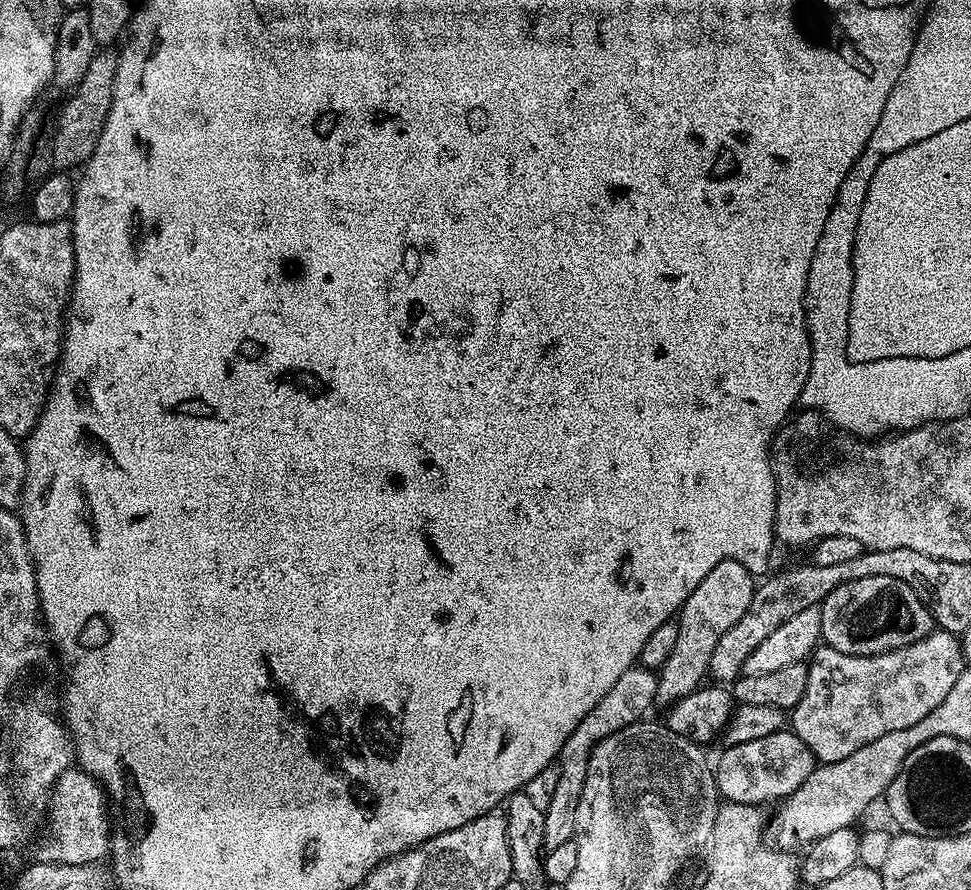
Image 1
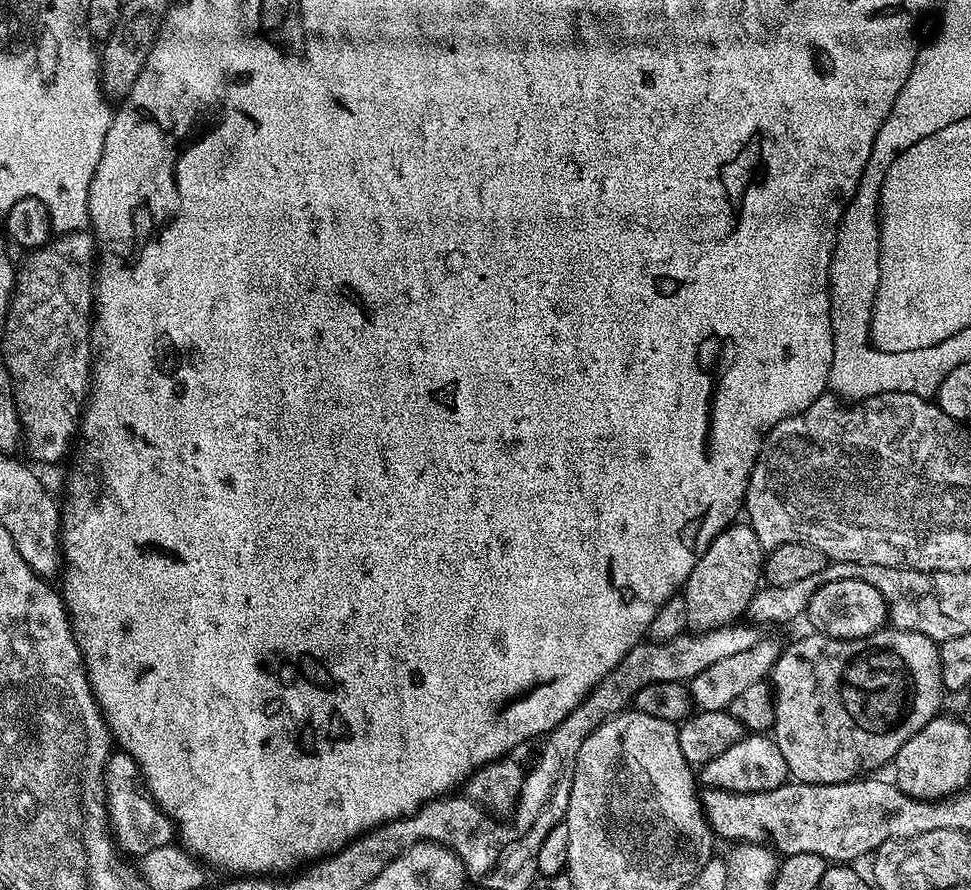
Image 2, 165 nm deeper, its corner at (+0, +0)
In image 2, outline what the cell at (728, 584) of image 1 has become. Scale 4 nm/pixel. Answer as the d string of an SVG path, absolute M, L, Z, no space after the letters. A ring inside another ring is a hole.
M733 522L729 528L723 528L698 558L683 586L688 628L699 634L737 623L747 613L748 604L756 591L762 587L765 559L765 549L761 548L751 524Z

